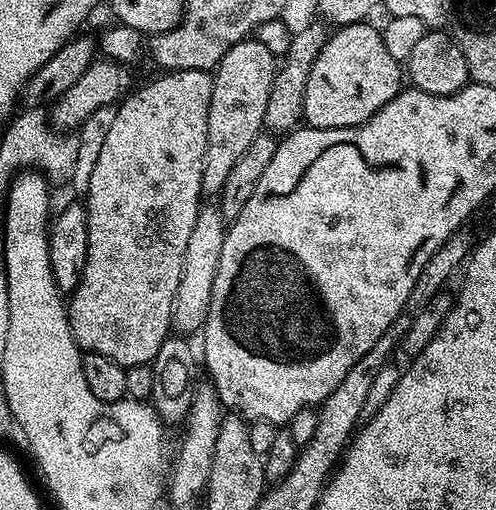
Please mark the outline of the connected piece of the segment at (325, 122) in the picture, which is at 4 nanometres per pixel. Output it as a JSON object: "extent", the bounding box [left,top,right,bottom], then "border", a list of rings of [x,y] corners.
{"extent":[303,22,405,129],"border":[[[370,22],[344,23],[327,36],[327,44],[317,53],[309,69],[303,98],[303,119],[306,126],[317,129],[345,129],[364,123],[376,115],[382,107],[404,86],[405,71],[398,61],[385,49],[383,32],[378,26],[370,27]]]}

